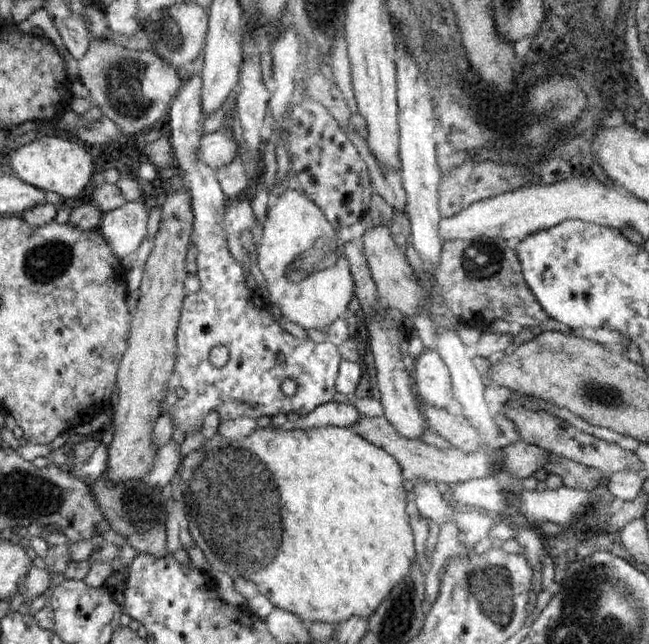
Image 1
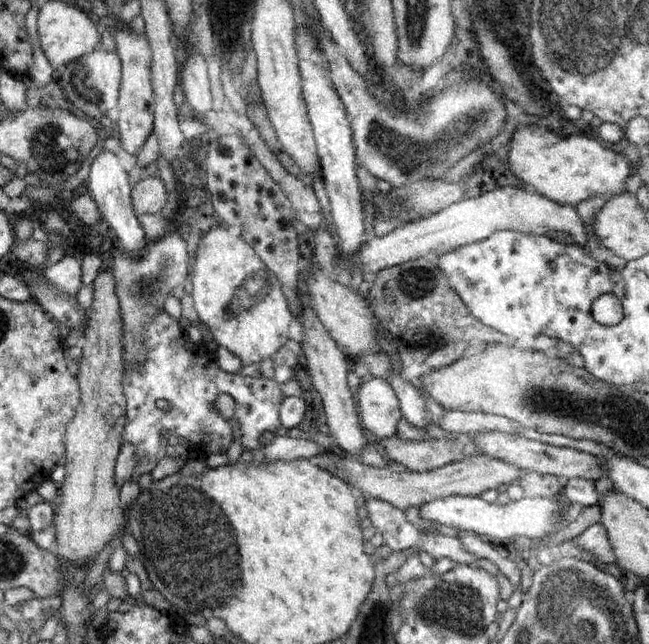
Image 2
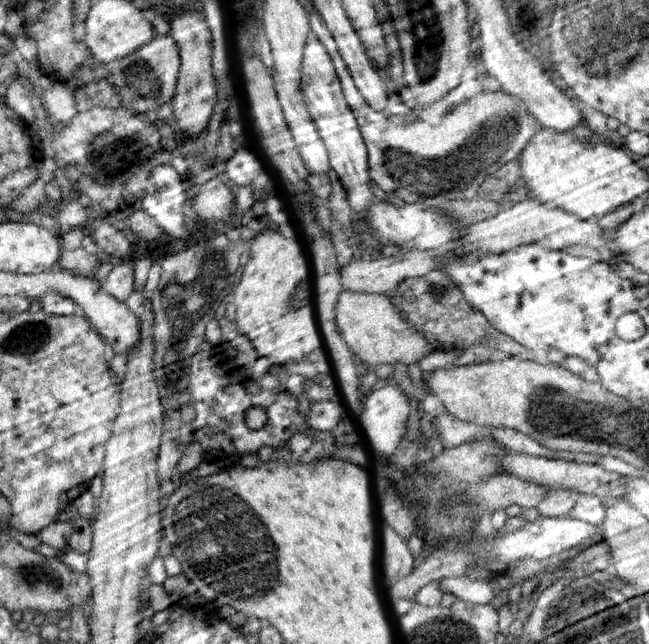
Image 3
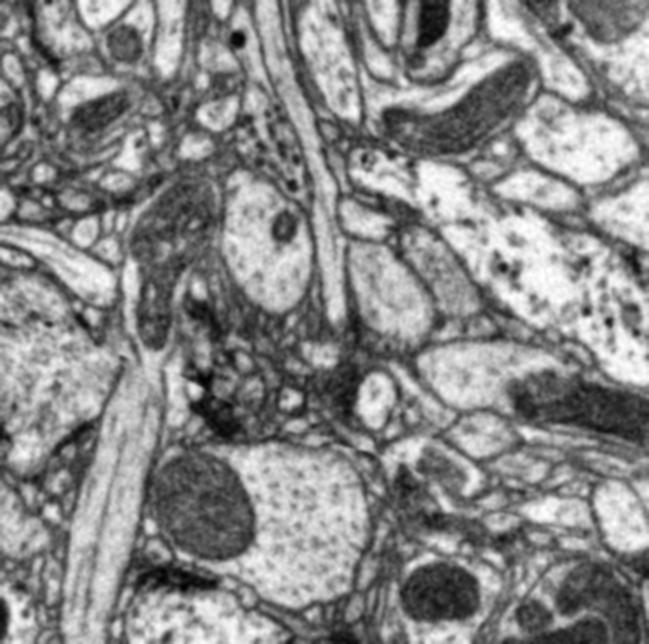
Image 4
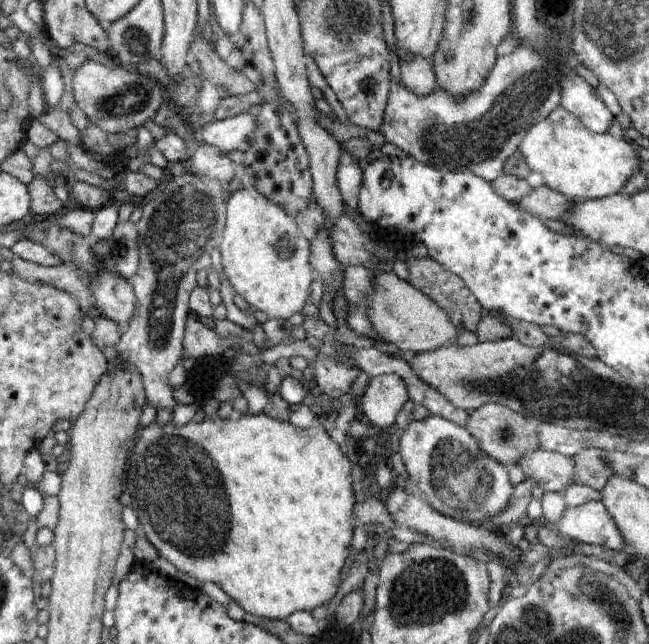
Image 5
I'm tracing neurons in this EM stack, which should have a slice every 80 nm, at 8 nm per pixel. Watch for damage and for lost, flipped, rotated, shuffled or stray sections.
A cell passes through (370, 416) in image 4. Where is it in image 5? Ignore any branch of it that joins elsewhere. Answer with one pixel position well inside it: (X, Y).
(385, 396)

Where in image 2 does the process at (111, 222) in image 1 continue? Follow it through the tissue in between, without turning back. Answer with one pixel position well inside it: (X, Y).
(66, 275)

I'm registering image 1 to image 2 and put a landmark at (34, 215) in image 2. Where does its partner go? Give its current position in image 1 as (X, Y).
(110, 153)

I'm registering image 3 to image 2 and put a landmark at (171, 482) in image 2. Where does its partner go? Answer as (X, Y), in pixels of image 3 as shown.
(207, 489)

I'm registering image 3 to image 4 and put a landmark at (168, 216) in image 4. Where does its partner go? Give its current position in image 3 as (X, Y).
(194, 269)

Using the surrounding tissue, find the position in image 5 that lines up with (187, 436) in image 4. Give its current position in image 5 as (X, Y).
(166, 425)

